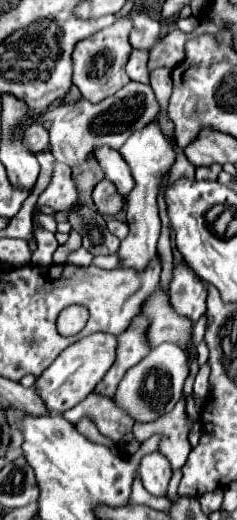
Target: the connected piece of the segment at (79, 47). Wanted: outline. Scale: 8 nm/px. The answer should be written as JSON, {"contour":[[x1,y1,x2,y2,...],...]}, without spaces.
{"contour":[[118,20,112,26,96,32,94,36,82,40,76,44,72,60,74,60,74,76,72,82,80,88,82,96,90,100,92,104,112,96,116,90,126,86,130,82,126,74,126,62,132,52,132,46,128,42,128,32,132,28,132,22,128,20]]}

